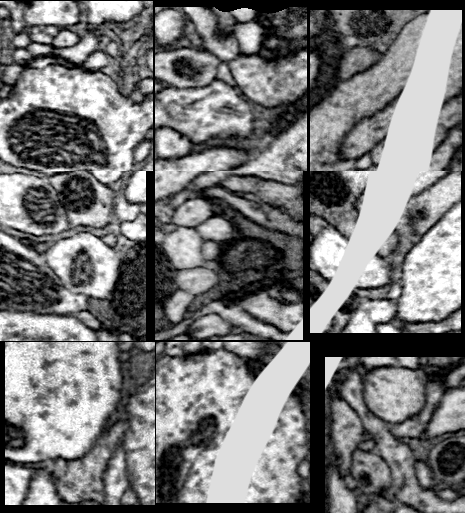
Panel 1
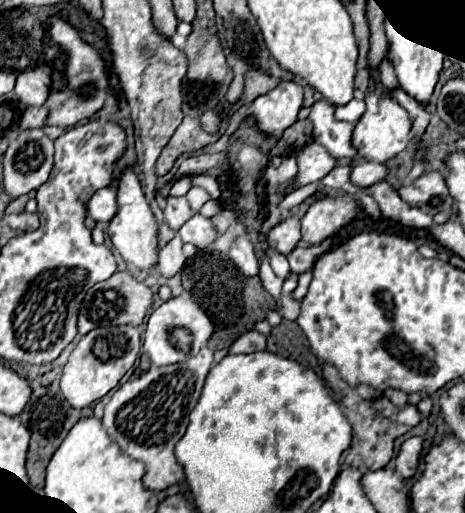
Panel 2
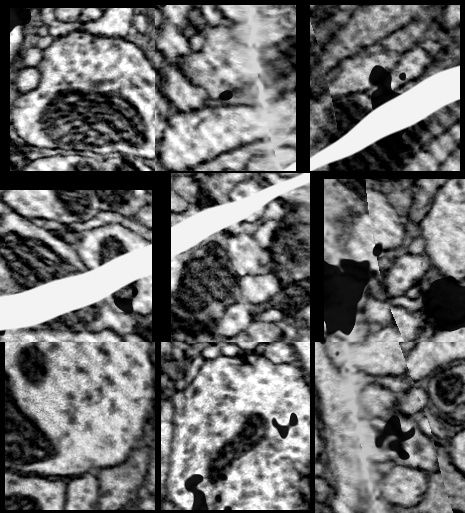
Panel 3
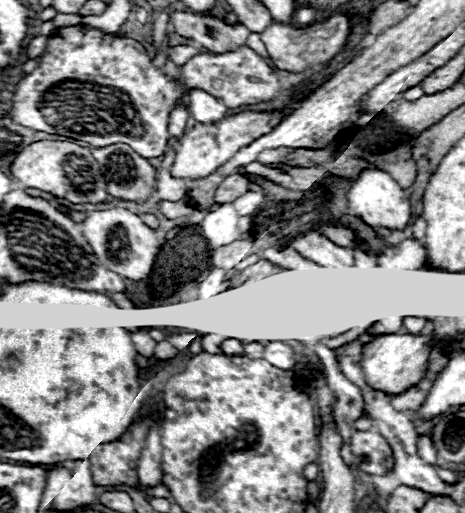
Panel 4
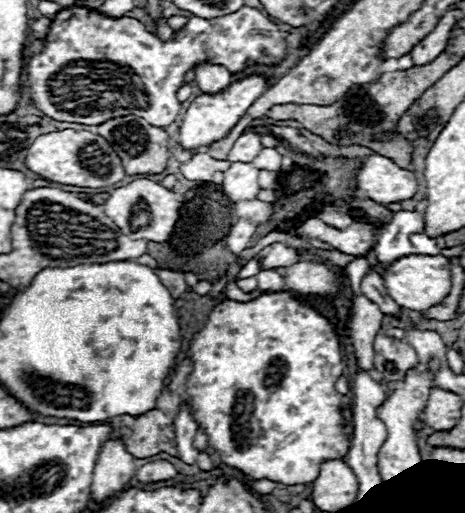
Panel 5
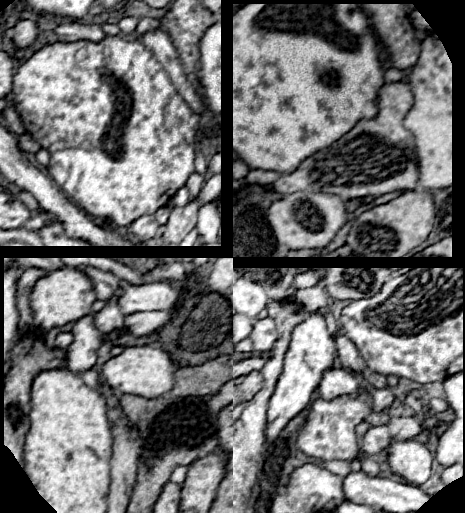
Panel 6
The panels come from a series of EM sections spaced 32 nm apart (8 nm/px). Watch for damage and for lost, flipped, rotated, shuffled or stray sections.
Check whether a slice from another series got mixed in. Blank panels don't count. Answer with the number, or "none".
none

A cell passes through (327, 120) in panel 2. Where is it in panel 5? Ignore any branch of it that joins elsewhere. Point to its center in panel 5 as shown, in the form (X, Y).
(395, 242)

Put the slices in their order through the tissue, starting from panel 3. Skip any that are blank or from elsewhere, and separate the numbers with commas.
3, 6, 4, 1, 5, 2

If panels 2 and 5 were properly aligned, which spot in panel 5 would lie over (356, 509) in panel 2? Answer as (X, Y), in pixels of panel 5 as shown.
(83, 456)

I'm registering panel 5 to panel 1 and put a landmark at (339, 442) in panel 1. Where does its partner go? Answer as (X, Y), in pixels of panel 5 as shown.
(360, 333)

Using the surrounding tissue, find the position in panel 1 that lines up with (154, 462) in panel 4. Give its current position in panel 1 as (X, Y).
(119, 472)

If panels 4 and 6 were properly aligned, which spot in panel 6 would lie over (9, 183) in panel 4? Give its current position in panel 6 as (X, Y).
(422, 183)

